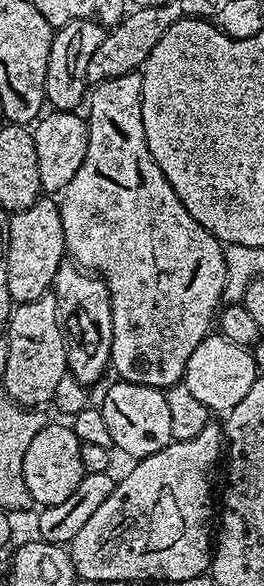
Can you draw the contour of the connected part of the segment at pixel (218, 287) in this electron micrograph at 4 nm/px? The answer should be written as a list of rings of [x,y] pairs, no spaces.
[[[136,71],[123,74],[119,78],[102,80],[88,93],[87,123],[89,125],[89,137],[87,138],[87,154],[83,158],[79,170],[75,170],[75,174],[67,182],[64,192],[60,193],[59,207],[63,222],[65,251],[71,257],[72,263],[100,276],[105,281],[111,308],[111,326],[113,327],[111,354],[109,355],[112,371],[117,371],[116,375],[129,384],[146,384],[152,388],[164,390],[171,387],[172,384],[182,383],[185,367],[188,359],[191,358],[192,351],[203,342],[205,336],[209,335],[214,327],[215,317],[218,315],[219,305],[223,300],[227,266],[225,265],[225,248],[221,241],[211,235],[206,228],[199,226],[199,222],[195,222],[195,218],[191,218],[191,214],[187,214],[183,202],[179,202],[175,190],[171,190],[171,182],[167,182],[167,178],[163,178],[163,170],[159,170],[155,158],[151,158],[151,150],[147,150],[147,138],[143,134],[143,118],[141,117],[142,90],[141,72]]]

